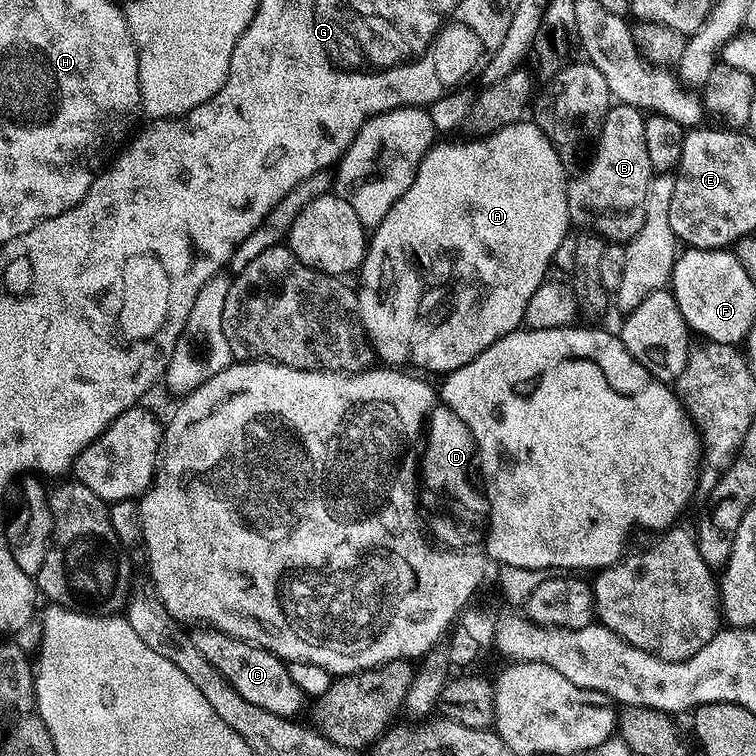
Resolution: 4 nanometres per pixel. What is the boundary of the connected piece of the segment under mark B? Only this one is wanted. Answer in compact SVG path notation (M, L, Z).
M613 103L608 109L604 123L598 129L600 141L596 144L596 157L588 164L588 169L581 176L568 180L568 218L580 230L587 230L608 242L627 242L642 230L644 221L644 203L646 202L646 186L650 186L653 170L650 157L646 154L646 116L641 109L629 104Z

